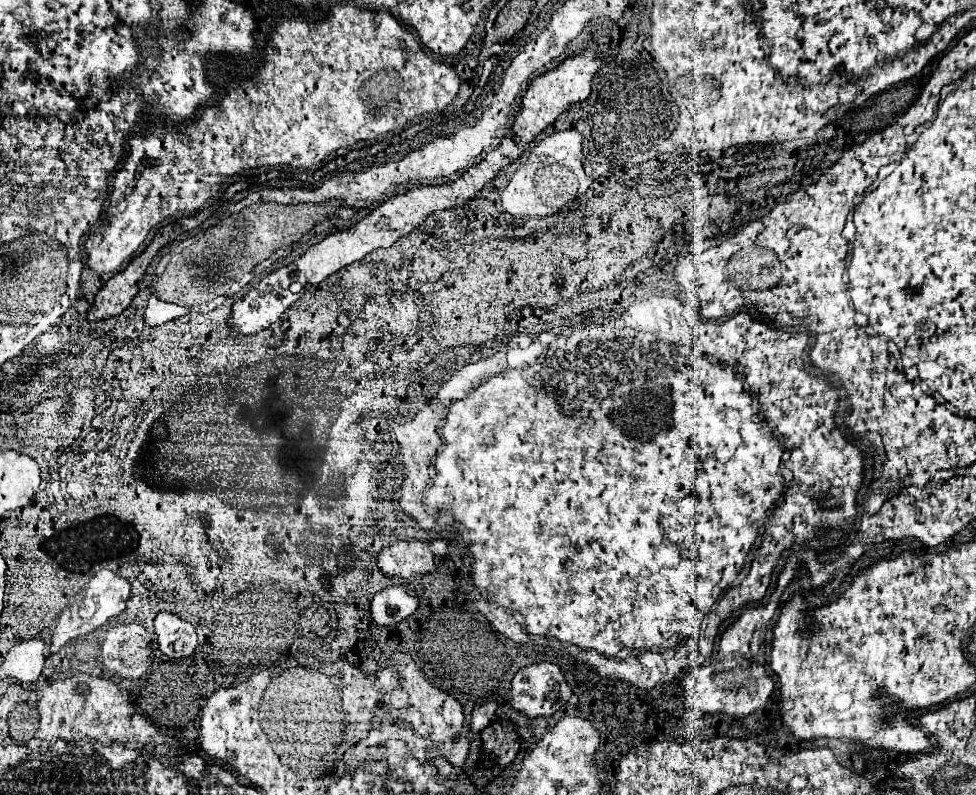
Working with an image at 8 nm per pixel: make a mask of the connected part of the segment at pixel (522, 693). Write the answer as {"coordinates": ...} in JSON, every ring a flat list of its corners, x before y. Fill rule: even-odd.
{"coordinates":[[539,662,521,668,511,680,511,706,527,718,551,716,571,698,559,666]]}

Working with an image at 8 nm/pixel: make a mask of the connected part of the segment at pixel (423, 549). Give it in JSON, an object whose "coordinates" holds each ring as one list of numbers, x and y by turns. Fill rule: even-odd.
{"coordinates":[[445,540,395,542,377,554,377,568,385,576,399,578,429,574,441,564,443,556,447,554,447,548,449,544]]}

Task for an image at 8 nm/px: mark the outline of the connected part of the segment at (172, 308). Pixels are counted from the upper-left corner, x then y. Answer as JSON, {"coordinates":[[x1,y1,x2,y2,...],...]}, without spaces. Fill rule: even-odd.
{"coordinates":[[151,294,147,300,147,310,143,314,143,320,149,326,161,326,181,316,183,316,183,304,179,304,175,298,167,296,159,298,157,294]]}

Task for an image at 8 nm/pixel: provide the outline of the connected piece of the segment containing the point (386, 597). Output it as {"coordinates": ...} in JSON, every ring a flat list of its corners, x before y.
{"coordinates":[[389,586,373,596,371,618,379,626,395,626,417,610,417,602,417,596,409,594,405,586]]}

